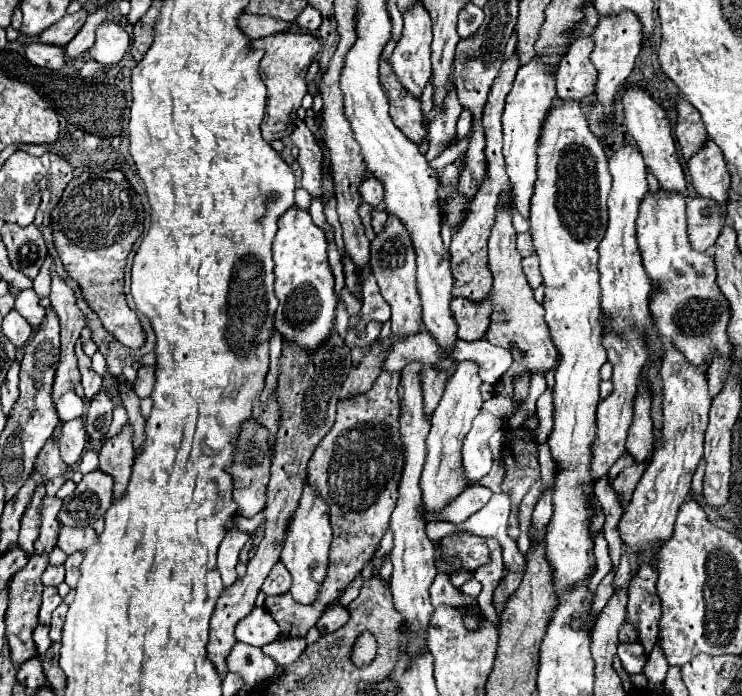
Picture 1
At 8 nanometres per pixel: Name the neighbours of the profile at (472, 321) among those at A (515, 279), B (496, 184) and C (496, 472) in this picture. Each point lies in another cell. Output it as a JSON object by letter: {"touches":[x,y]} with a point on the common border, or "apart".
{"A":{"touches":[490,316]},"B":{"touches":[471,299]},"C":"apart"}

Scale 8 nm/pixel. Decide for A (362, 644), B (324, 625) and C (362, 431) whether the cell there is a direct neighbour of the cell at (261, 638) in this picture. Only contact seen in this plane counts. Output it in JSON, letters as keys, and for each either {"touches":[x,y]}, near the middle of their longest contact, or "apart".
{"A":"apart","B":"apart","C":{"touches":[274,621]}}

